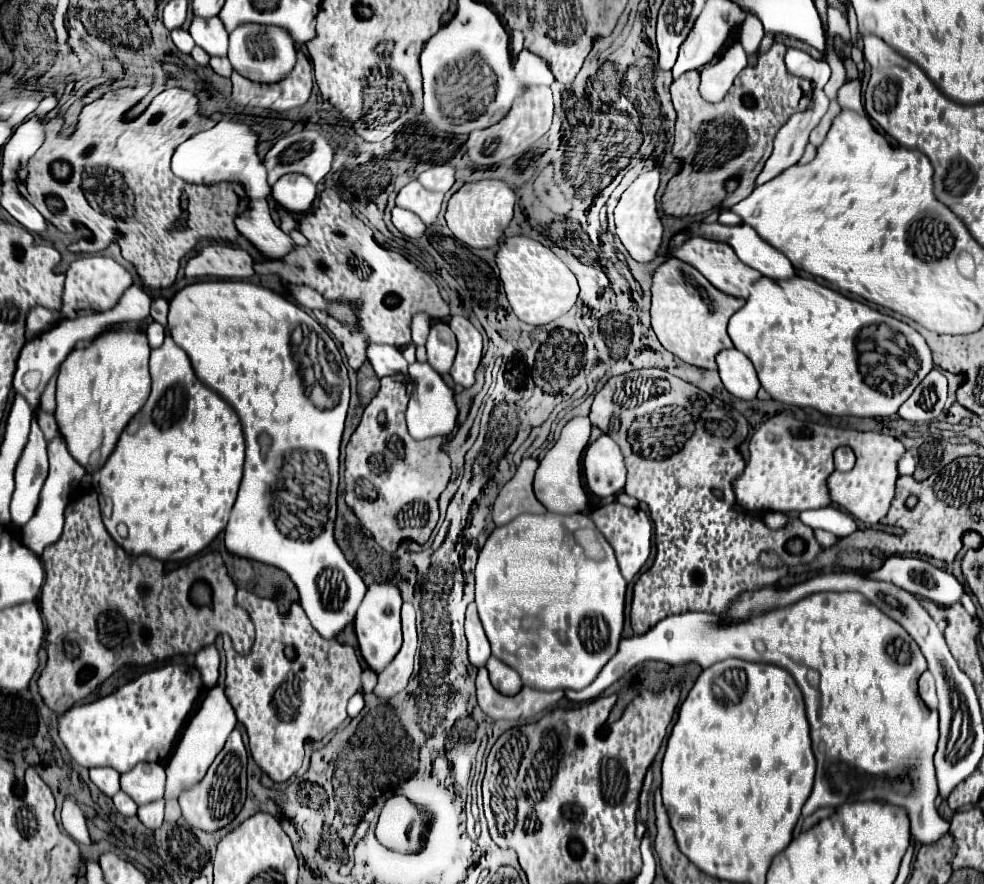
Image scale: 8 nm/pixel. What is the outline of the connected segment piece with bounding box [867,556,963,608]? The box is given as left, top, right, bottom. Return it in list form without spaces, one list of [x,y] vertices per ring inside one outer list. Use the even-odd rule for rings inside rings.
[[[889,557],[879,570],[867,574],[867,577],[886,579],[886,575],[890,575],[891,584],[903,586],[911,594],[933,600],[945,608],[957,604],[963,594],[963,586],[953,574],[939,570],[921,558]]]

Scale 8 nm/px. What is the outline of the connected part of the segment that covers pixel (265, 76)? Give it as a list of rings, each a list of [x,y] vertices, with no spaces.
[[[241,24],[229,34],[229,62],[231,66],[245,78],[259,82],[259,84],[275,84],[275,80],[283,80],[297,64],[297,46],[291,34],[279,26],[265,26],[265,24]]]

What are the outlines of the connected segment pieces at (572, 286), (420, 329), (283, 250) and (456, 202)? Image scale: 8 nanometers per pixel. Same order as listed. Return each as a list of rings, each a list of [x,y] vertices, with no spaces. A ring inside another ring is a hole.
[[[527,236],[507,238],[497,250],[497,266],[501,272],[499,278],[515,316],[527,324],[549,324],[567,314],[577,300],[577,278],[547,246],[537,240],[531,240]]]
[[[417,314],[417,316],[413,318],[413,324],[411,324],[413,342],[415,342],[415,344],[425,344],[427,334],[429,334],[429,328],[431,328],[431,318],[429,318],[427,314]]]
[[[251,200],[249,208],[235,218],[235,226],[267,259],[279,260],[293,250],[293,240],[287,236],[269,214],[265,200]]]
[[[479,180],[463,184],[451,198],[445,212],[447,226],[463,244],[471,248],[493,248],[497,246],[503,230],[513,218],[515,194],[503,180]]]

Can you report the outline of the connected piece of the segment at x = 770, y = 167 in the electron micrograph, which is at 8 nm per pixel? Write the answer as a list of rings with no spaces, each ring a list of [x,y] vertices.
[[[813,89],[811,104],[807,110],[793,114],[777,132],[775,136],[775,150],[769,156],[765,168],[755,180],[755,186],[765,184],[767,180],[779,176],[789,166],[797,164],[803,156],[805,146],[809,142],[809,132],[819,124],[823,114],[829,108],[829,100],[822,89]]]

